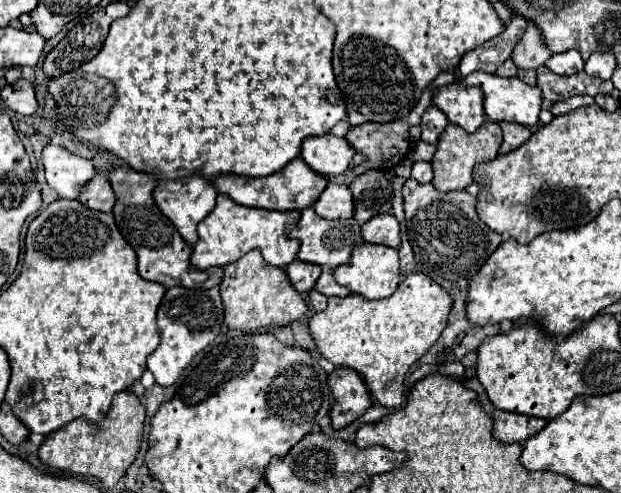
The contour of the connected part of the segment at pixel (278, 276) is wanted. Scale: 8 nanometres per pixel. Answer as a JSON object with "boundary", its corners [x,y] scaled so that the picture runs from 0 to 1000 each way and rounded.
{"boundary":[[[406,507],[361,544],[354,596],[361,609],[361,657],[370,669],[386,669],[396,677],[470,657],[496,633],[490,604],[467,576],[461,548],[428,535],[419,507]]]}

